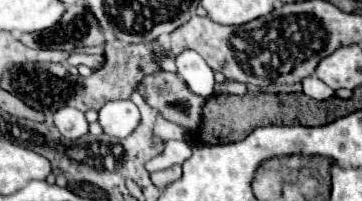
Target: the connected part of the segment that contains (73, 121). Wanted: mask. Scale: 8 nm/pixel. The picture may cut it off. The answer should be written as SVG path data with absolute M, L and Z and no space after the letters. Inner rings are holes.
M63 106L61 110L57 110L53 114L53 120L55 120L57 130L69 140L77 140L89 132L85 114L73 106Z

